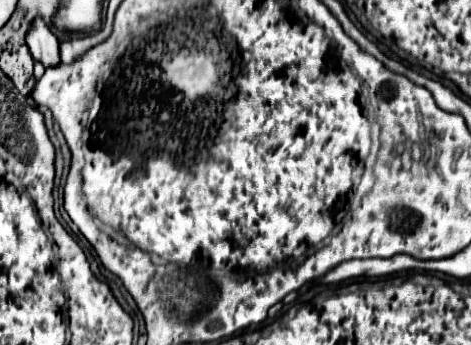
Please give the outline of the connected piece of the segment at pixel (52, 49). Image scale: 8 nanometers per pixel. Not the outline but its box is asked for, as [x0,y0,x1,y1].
[27,18,59,66]

